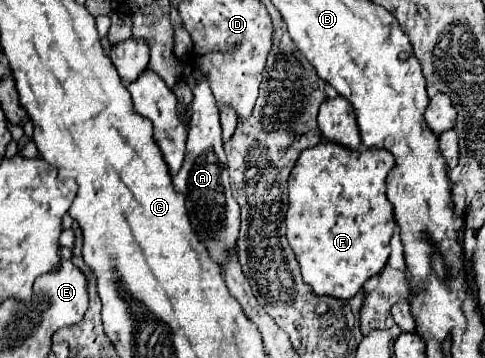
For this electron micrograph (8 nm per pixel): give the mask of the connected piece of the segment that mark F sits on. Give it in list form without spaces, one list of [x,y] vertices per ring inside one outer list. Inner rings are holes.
[[[342,96],[326,100],[320,106],[318,126],[324,138],[330,142],[318,144],[316,148],[308,148],[306,152],[302,152],[300,162],[292,170],[288,186],[290,206],[286,212],[286,238],[296,254],[304,282],[310,284],[318,296],[348,300],[364,288],[368,278],[380,274],[390,258],[390,238],[394,234],[396,222],[392,216],[392,204],[386,198],[386,176],[392,172],[392,166],[396,162],[388,150],[358,150],[362,142],[356,116],[348,100],[344,100]]]

